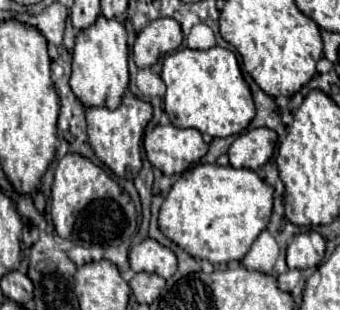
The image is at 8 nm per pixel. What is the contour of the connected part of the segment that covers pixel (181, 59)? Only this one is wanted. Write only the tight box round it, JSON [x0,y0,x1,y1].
[161,46,255,138]

